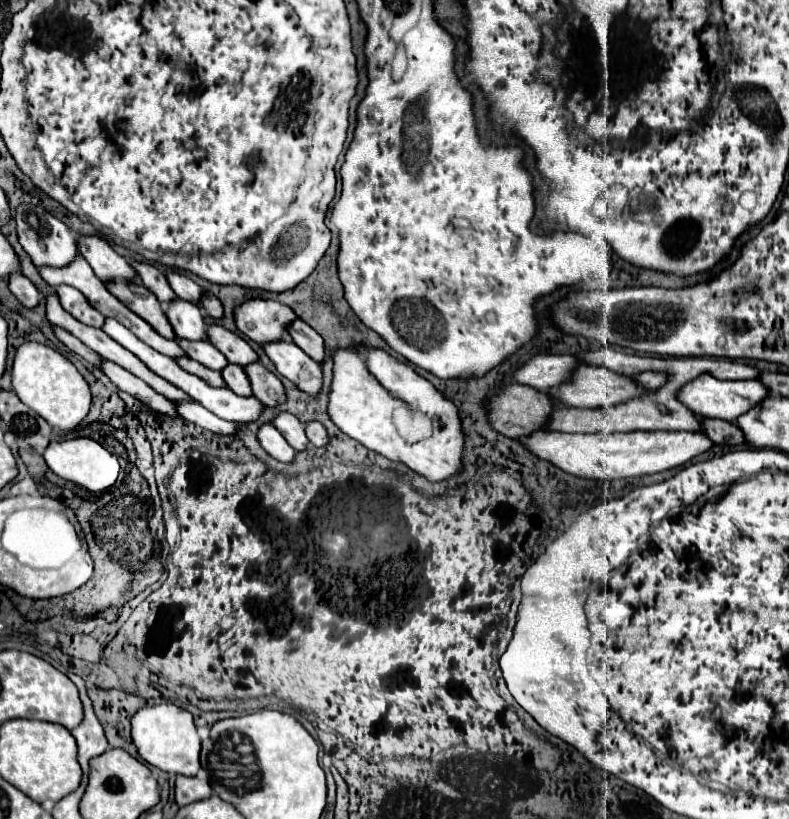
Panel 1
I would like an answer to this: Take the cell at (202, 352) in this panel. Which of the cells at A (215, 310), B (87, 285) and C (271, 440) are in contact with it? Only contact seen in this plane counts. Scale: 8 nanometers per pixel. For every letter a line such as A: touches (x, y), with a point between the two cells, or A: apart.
A: apart
B: touches (179, 346)
C: apart

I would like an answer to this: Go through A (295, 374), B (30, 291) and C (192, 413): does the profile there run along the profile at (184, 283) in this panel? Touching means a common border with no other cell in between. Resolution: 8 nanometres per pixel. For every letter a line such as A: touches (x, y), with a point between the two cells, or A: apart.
A: apart
B: apart
C: apart

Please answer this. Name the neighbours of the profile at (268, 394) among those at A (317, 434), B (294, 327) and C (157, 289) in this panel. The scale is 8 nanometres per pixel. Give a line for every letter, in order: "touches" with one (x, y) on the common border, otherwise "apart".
A: apart
B: apart
C: apart

